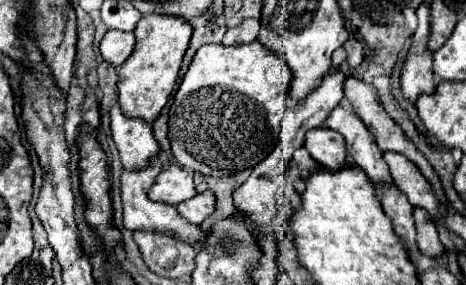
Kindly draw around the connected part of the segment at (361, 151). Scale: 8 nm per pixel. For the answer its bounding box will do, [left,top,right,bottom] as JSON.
[325,105,391,185]

